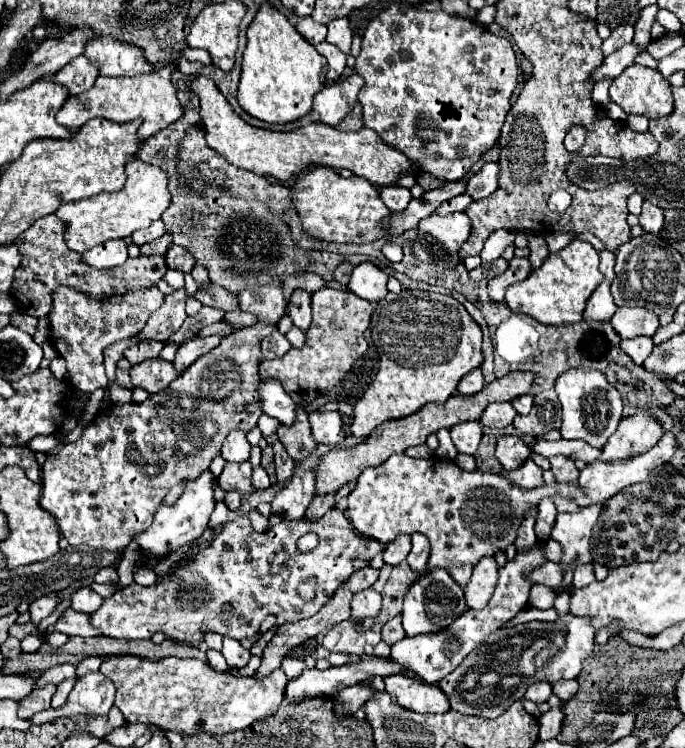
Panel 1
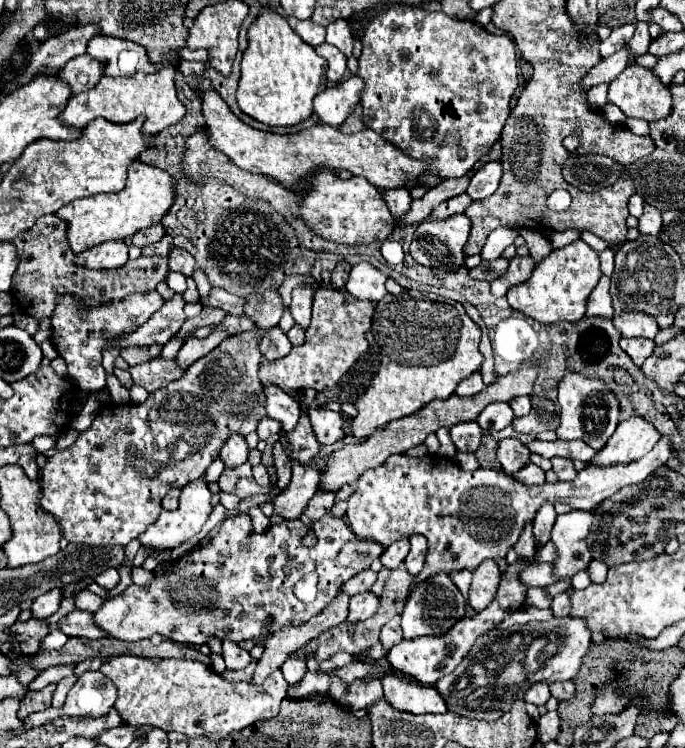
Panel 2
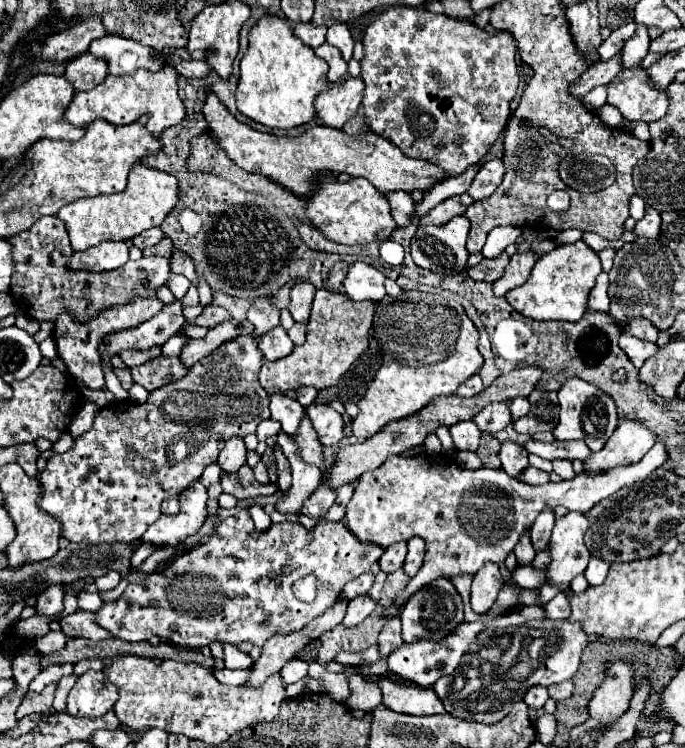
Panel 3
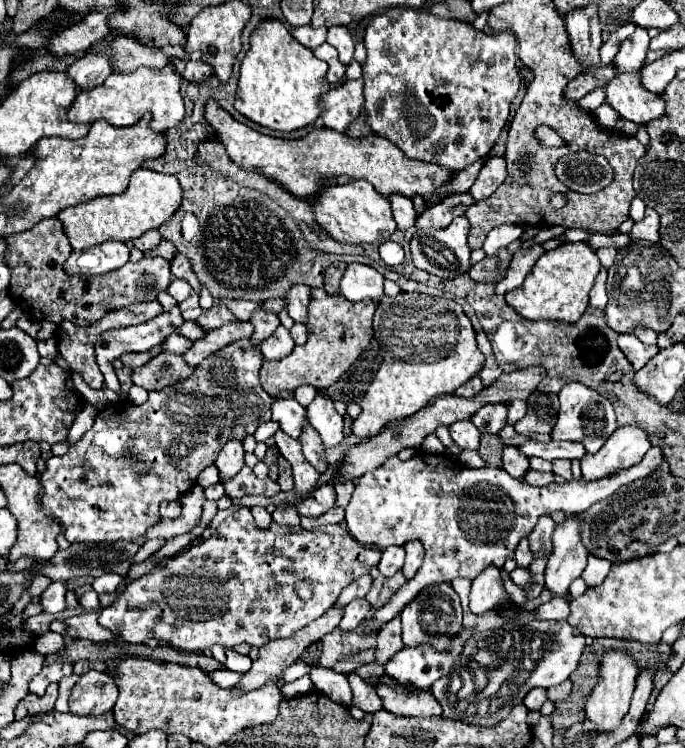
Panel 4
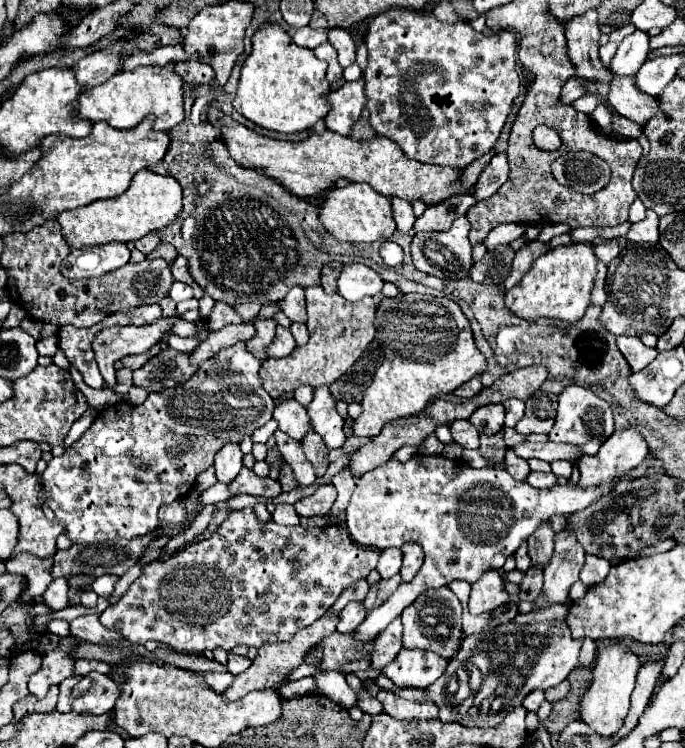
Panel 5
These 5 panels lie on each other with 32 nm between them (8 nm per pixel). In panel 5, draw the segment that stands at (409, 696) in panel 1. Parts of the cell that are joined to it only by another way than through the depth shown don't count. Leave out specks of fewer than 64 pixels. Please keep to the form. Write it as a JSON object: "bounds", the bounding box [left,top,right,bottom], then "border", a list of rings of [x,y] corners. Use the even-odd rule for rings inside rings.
{"bounds":[376,688,440,720],"border":[[[382,688],[376,698],[382,702],[384,712],[388,712],[392,718],[398,718],[398,720],[436,718],[440,712],[440,708],[430,700],[404,700],[386,688]]]}

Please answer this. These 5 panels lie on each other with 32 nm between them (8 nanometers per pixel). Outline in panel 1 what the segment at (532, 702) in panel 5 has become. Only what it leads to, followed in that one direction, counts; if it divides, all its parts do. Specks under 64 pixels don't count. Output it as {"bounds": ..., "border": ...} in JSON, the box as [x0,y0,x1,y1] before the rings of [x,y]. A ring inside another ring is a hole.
{"bounds":[526,682,552,702],"border":[[[534,682],[534,684],[530,684],[528,686],[528,690],[526,690],[526,698],[528,700],[532,700],[532,702],[544,702],[544,700],[548,700],[548,696],[552,694],[552,686],[548,684],[548,682]]]}

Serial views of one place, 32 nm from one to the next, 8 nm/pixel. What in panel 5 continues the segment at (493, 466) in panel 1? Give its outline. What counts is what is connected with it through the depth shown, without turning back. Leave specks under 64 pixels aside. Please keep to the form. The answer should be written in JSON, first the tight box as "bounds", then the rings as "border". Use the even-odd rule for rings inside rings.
{"bounds":[478,434,506,462],"border":[[[480,434],[480,448],[478,448],[480,456],[484,456],[490,462],[502,462],[504,450],[506,450],[506,444],[502,434],[492,434],[492,436]]]}

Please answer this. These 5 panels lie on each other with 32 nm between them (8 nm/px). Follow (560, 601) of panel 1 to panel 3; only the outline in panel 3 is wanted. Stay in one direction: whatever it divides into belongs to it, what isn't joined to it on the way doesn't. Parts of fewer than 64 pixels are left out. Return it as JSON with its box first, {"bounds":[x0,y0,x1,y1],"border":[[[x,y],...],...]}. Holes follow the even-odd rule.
{"bounds":[543,592,571,619],"border":[[[563,592],[547,603],[546,610],[543,608],[548,619],[567,619],[571,614],[570,602]]]}

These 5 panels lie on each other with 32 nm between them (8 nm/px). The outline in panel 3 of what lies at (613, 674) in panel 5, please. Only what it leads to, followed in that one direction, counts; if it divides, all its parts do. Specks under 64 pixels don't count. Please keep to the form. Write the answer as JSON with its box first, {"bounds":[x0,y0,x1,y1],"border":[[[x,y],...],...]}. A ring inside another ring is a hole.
{"bounds":[590,658,632,726],"border":[[[612,658],[606,668],[604,686],[596,688],[590,700],[590,716],[604,726],[612,724],[622,712],[628,710],[632,698],[632,672],[624,660]]]}

